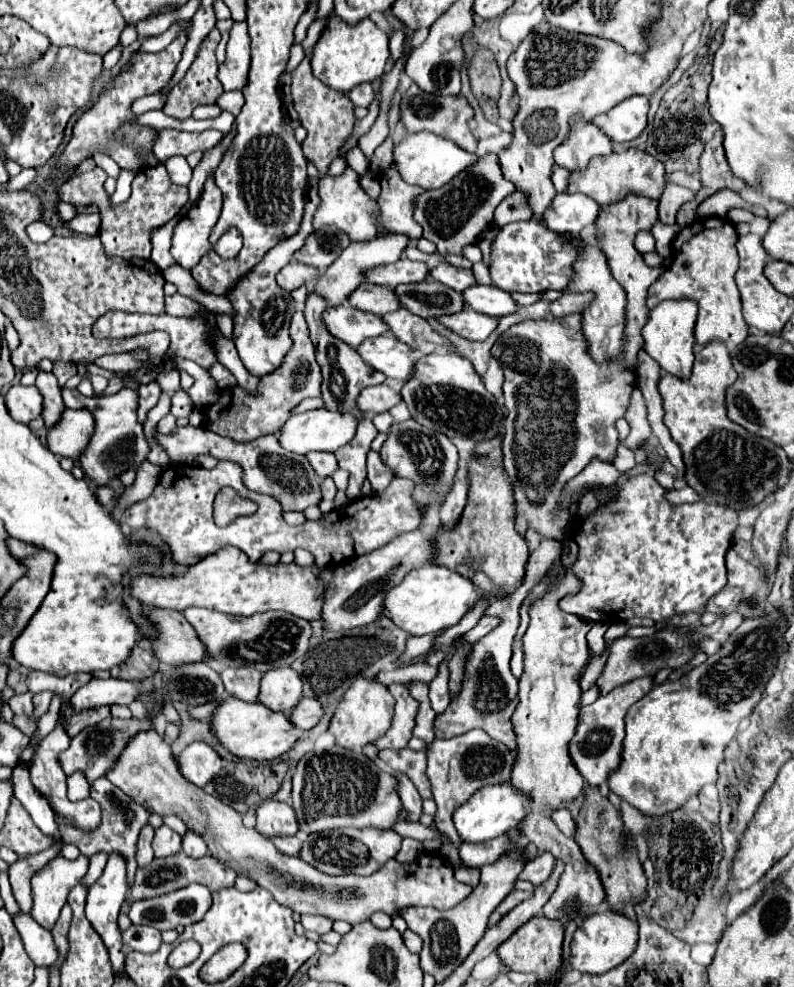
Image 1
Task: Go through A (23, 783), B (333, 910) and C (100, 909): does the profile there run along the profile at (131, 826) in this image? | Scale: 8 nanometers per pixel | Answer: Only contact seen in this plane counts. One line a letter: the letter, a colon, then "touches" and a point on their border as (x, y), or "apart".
A: touches (58, 829)
B: touches (128, 794)
C: touches (126, 866)

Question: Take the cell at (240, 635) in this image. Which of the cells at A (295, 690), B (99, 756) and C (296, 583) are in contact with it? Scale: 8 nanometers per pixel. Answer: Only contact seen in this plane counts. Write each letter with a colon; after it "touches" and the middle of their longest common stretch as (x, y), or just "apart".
A: touches (276, 668)
B: apart
C: touches (248, 614)

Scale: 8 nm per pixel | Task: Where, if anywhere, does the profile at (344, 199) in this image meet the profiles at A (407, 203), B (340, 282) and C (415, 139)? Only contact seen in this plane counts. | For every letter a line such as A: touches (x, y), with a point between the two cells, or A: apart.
A: touches (379, 213)
B: touches (364, 240)
C: apart

